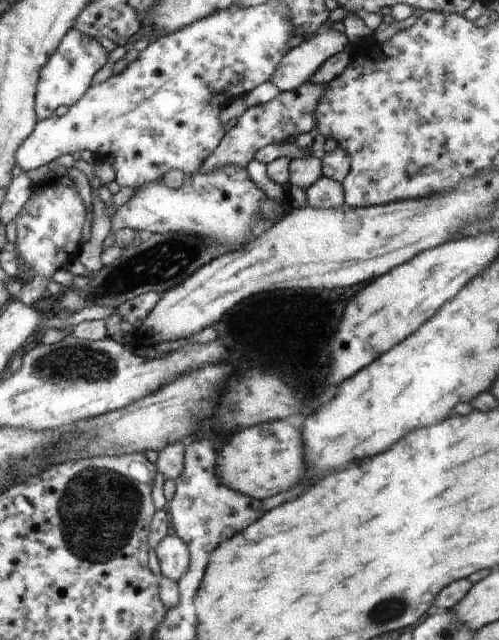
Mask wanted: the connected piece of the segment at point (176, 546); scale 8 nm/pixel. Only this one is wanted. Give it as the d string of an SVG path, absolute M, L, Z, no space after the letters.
M167 534L154 549L162 576L178 581L190 564L187 544L177 534Z

